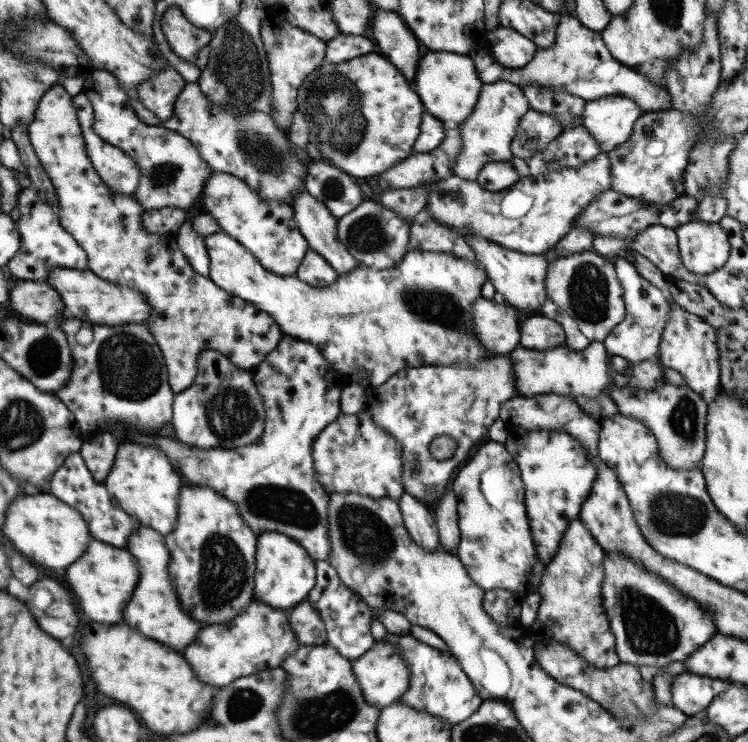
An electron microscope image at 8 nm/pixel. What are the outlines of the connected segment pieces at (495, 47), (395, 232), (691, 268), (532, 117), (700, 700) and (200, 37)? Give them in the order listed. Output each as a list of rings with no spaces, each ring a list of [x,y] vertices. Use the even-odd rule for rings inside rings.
[[[497,26],[485,35],[493,58],[505,68],[521,68],[535,54],[537,47],[532,40],[507,27]]]
[[[364,199],[336,222],[337,240],[357,260],[359,266],[375,270],[394,267],[409,250],[409,222],[381,204]]]
[[[699,220],[689,221],[674,230],[676,247],[680,254],[682,265],[687,272],[704,275],[712,273],[724,265],[729,252],[728,237],[715,222],[703,222]]]
[[[529,109],[521,118],[517,125],[515,134],[510,140],[510,151],[515,158],[522,158],[529,160],[536,152],[543,150],[554,138],[562,131],[560,122],[555,120],[552,116],[547,116],[545,113],[541,114],[536,110]]]
[[[684,672],[673,678],[670,688],[671,706],[688,717],[700,715],[713,697],[731,685],[727,680]]]
[[[171,6],[160,17],[160,28],[164,34],[164,39],[169,48],[180,58],[187,62],[196,59],[196,53],[200,48],[207,45],[210,41],[210,33],[193,26],[176,6]]]

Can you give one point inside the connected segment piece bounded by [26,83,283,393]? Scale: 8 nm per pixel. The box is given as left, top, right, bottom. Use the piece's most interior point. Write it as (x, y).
(189, 314)

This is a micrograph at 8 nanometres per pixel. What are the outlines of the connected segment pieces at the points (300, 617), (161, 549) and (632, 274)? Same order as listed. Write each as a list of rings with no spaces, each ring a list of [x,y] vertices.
[[[304,599],[287,611],[287,619],[299,645],[321,646],[326,644],[324,624],[317,611]]]
[[[137,524],[130,532],[123,547],[134,558],[134,562],[137,562],[139,576],[137,584],[133,588],[133,594],[123,610],[123,620],[131,628],[141,632],[143,636],[155,638],[157,642],[161,642],[165,646],[171,646],[175,650],[185,648],[187,644],[193,642],[193,638],[199,630],[199,624],[193,622],[189,616],[185,616],[179,608],[179,602],[173,592],[171,577],[168,575],[169,553],[164,545],[163,536],[156,530]]]
[[[623,254],[612,260],[617,280],[622,288],[624,319],[608,332],[602,343],[609,355],[621,356],[631,364],[635,364],[658,354],[661,333],[669,320],[671,302],[664,298],[653,283],[644,279]]]

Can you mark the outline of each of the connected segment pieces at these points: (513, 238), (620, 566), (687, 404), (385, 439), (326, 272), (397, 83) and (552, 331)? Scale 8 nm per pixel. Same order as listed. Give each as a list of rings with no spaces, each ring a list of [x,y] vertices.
[[[601,152],[577,169],[565,168],[537,177],[521,177],[509,189],[495,193],[483,190],[477,182],[465,180],[463,184],[463,204],[455,192],[445,192],[436,183],[429,186],[424,208],[431,218],[458,235],[475,235],[508,250],[541,255],[573,228],[574,216],[587,208],[595,196],[610,190],[611,173],[607,155]]]
[[[604,552],[602,567],[604,579],[601,583],[601,598],[610,631],[614,634],[614,649],[620,663],[637,667],[665,667],[672,662],[683,662],[691,653],[705,644],[716,632],[710,612],[702,610],[698,604],[681,594],[666,582],[661,582],[652,572],[640,564],[631,562],[618,552]]]
[[[662,378],[652,390],[636,390],[631,395],[627,395],[627,390],[625,384],[619,382],[614,388],[612,381],[612,387],[607,390],[607,394],[615,403],[619,414],[638,420],[654,436],[662,462],[675,470],[700,470],[705,449],[704,428],[708,407],[701,397],[687,385],[671,385],[665,378]]]
[[[363,409],[357,414],[343,414],[313,439],[311,458],[315,480],[327,495],[334,492],[352,492],[369,498],[398,498],[404,493],[401,484],[401,455],[396,440],[374,425]]]
[[[307,249],[296,268],[294,276],[309,286],[329,286],[336,279],[336,272],[314,250]]]
[[[377,52],[367,53],[345,60],[341,64],[323,62],[303,79],[296,94],[295,111],[303,114],[308,122],[308,142],[321,152],[320,156],[333,160],[335,166],[341,166],[345,174],[359,176],[359,178],[373,176],[373,172],[381,175],[387,168],[411,155],[413,142],[420,131],[422,106],[419,102],[420,98],[417,98],[417,94],[411,90],[409,82],[401,74],[397,74],[393,64],[389,64],[377,54]]]
[[[541,314],[521,319],[519,346],[533,350],[547,350],[564,345],[561,325]]]

